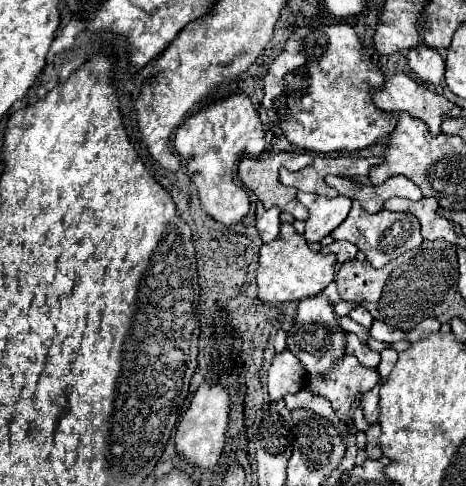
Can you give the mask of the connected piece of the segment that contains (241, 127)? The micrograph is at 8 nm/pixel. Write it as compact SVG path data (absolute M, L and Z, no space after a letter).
M241 92L209 102L177 128L173 146L185 162L189 162L187 174L199 190L203 210L225 226L233 226L243 220L249 212L249 196L245 188L235 182L235 166L239 158L259 156L265 148L263 124L253 102Z

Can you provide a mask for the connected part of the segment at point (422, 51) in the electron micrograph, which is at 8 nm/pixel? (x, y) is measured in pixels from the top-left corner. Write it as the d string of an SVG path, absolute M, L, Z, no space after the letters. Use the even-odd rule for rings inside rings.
M419 44L417 50L407 52L407 64L421 80L431 82L431 84L443 84L445 60L439 50Z

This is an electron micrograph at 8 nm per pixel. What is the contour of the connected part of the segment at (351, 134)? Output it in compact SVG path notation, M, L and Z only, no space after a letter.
M349 24L301 26L293 32L281 54L267 68L263 82L263 106L271 122L277 124L295 146L315 154L329 154L337 150L355 152L373 146L383 136L389 136L396 126L396 116L377 108L371 100L371 90L381 88L383 82L383 72L365 54L359 36Z

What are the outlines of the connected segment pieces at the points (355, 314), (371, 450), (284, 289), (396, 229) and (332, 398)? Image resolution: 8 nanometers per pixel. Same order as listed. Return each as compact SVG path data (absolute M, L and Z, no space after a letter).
M357 306L351 314L349 314L349 318L353 318L355 322L359 322L361 326L365 326L367 330L371 328L371 324L373 324L373 316L363 308L363 306Z
M377 424L371 426L367 432L367 446L365 446L365 452L369 458L379 458L381 456L381 448L379 448L379 442L377 442Z
M281 224L279 236L263 244L259 250L259 266L257 266L257 290L259 290L259 300L261 302L289 302L289 300L303 300L309 296L319 294L325 290L325 286L333 280L333 264L335 264L335 254L321 254L313 252L307 246L307 240L295 232L291 224Z
M353 200L349 216L331 232L333 240L349 240L353 242L365 256L373 268L383 268L383 264L391 262L393 258L401 256L403 252L419 246L423 242L419 220L409 212L387 212L381 210L377 214L365 212L357 200Z
M345 354L325 376L309 374L305 380L305 390L325 396L339 420L349 422L357 410L357 392L363 394L371 390L379 380L377 370L361 366L355 356Z

